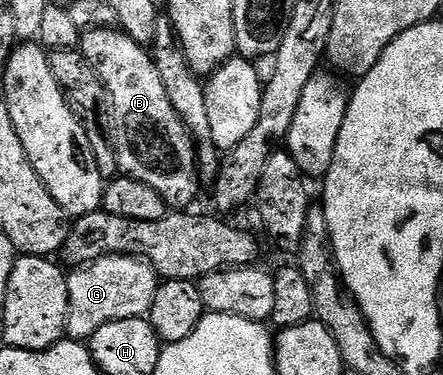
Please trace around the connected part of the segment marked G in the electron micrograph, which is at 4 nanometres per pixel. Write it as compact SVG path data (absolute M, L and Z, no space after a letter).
M110 255L72 270L67 275L69 313L67 335L75 341L87 341L101 325L118 319L137 319L146 316L153 305L161 280L150 262L133 255Z

